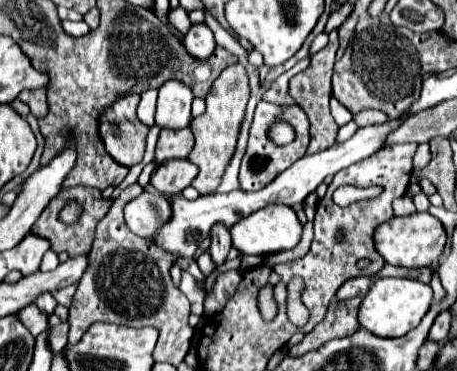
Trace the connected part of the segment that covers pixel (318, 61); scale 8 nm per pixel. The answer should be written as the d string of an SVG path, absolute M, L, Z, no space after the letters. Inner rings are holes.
M337 30L329 32L329 44L319 50L315 56L311 56L311 64L307 70L299 72L297 76L291 78L289 82L289 96L305 110L309 122L311 122L311 144L309 148L331 148L335 144L335 136L337 136L337 122L333 120L331 112L329 112L329 96L331 96L331 72L333 72L333 62L335 62L335 52L339 48L337 42Z

